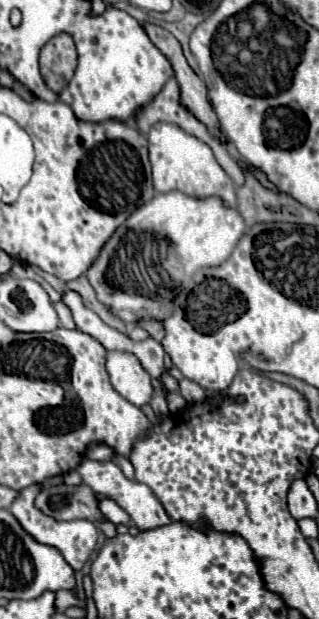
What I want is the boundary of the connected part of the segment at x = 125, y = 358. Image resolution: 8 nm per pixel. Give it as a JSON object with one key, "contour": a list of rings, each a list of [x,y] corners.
{"contour":[[[110,351],[106,369],[110,375],[110,383],[124,399],[134,403],[136,407],[150,403],[150,399],[154,395],[152,377],[142,369],[142,365],[134,353]]]}

